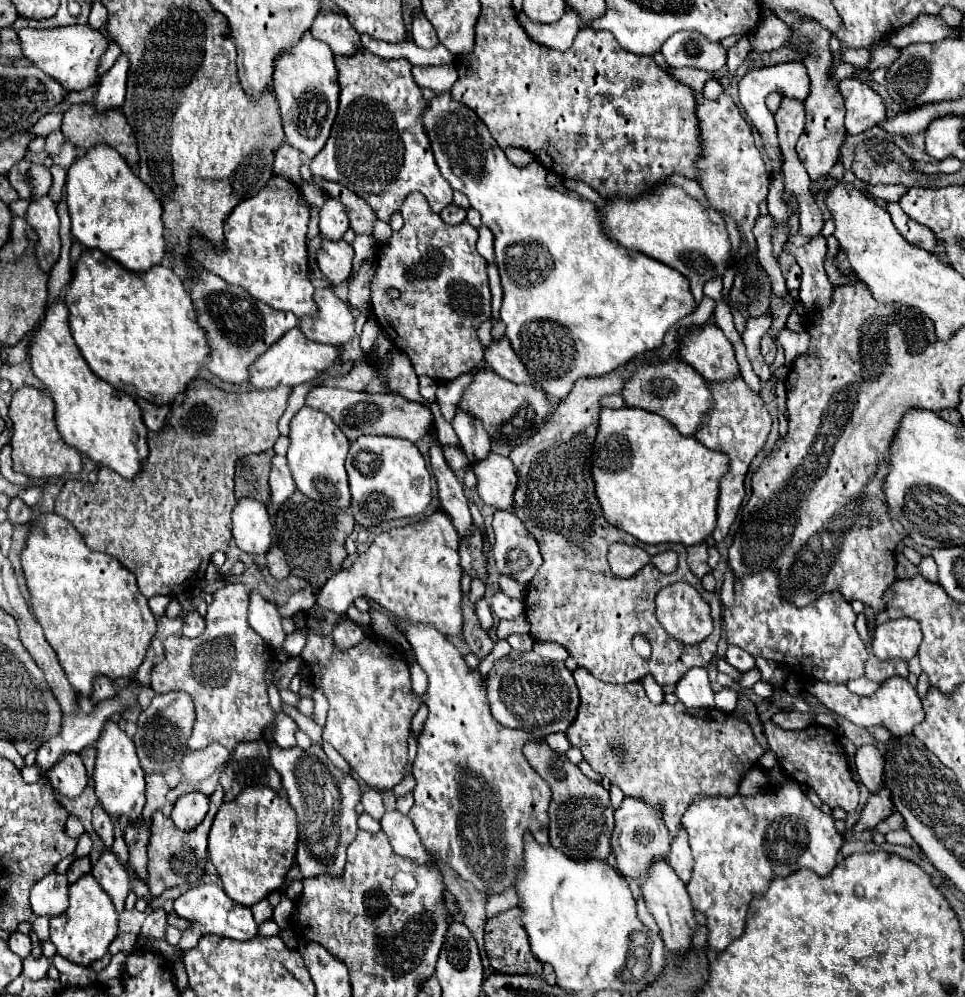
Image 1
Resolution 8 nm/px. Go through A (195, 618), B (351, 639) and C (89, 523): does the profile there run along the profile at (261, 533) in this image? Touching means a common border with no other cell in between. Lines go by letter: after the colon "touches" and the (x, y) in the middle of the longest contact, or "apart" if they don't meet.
A: apart
B: apart
C: touches (231, 519)

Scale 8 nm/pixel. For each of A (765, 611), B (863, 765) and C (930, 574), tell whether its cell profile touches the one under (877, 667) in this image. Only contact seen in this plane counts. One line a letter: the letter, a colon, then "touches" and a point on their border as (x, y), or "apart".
A: touches (865, 663)
B: apart
C: apart

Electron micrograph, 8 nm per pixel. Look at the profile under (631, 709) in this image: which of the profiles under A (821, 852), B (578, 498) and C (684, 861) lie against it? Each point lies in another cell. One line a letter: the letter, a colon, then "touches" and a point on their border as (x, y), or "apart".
A: touches (706, 795)
B: touches (606, 682)
C: touches (677, 832)

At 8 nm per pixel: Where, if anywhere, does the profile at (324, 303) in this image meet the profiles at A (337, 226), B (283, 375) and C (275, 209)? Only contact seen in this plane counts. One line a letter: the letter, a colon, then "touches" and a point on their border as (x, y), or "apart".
A: apart
B: touches (317, 341)
C: touches (316, 305)

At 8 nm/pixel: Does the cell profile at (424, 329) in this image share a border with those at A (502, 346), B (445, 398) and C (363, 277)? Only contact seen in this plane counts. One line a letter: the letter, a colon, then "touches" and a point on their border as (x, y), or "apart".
A: touches (483, 354)
B: touches (457, 377)
C: touches (370, 288)

